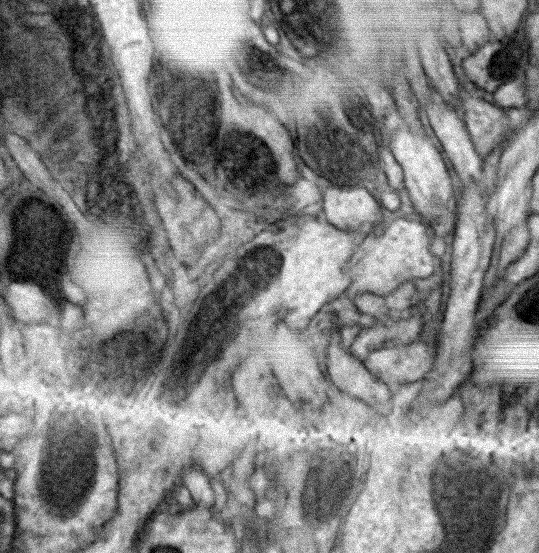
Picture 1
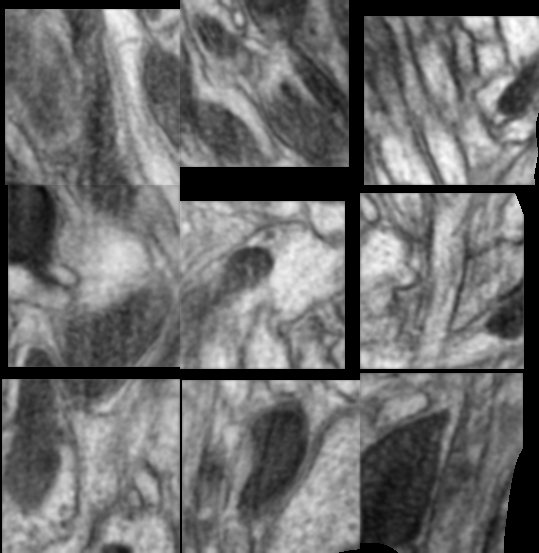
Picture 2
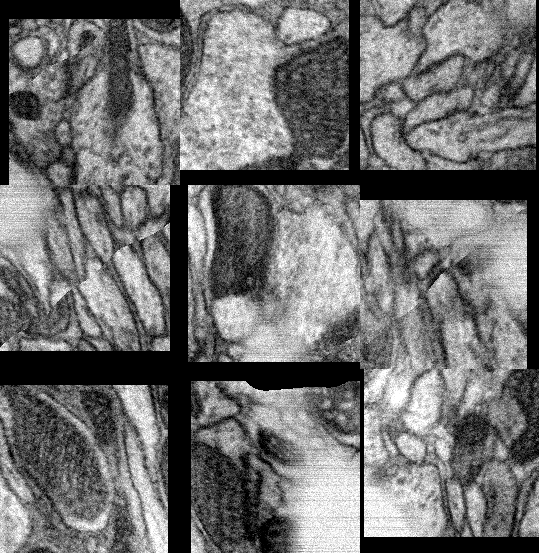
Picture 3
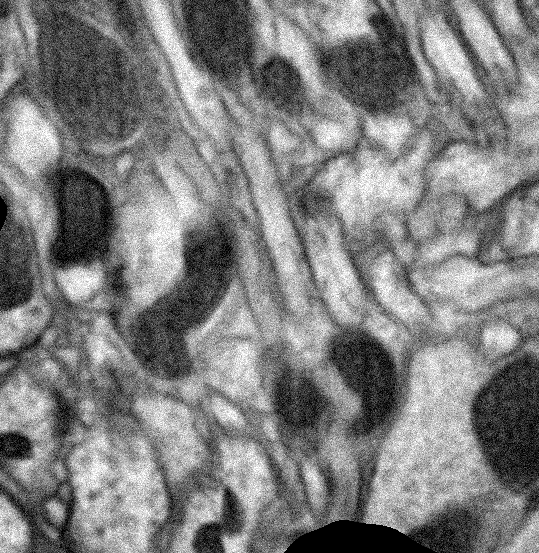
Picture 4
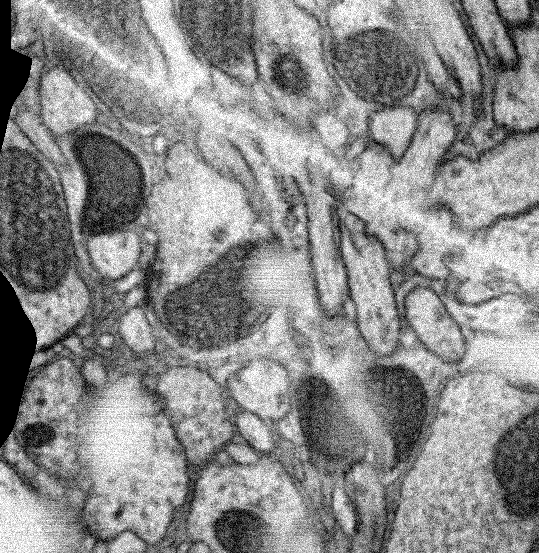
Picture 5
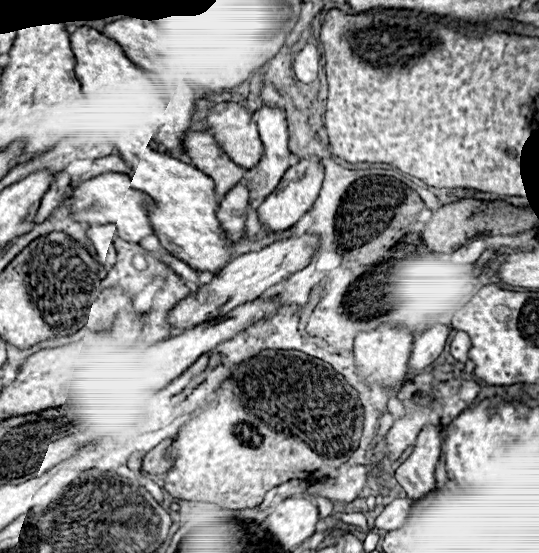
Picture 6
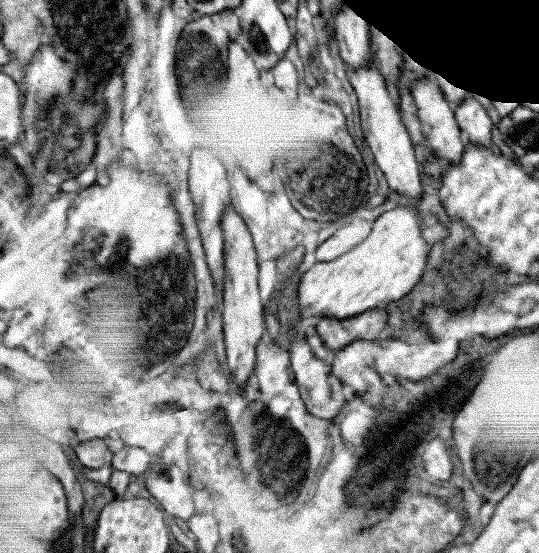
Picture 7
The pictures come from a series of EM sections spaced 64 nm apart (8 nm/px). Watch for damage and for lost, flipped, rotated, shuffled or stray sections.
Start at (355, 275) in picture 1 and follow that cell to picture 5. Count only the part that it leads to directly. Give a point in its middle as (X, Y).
(520, 173)

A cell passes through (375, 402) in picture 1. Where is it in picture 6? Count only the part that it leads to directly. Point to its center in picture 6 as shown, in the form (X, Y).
(300, 189)

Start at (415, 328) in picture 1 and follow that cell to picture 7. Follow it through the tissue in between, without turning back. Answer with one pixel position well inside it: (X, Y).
(410, 357)

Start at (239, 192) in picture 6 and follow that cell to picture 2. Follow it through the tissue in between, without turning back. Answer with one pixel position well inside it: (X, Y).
(326, 315)

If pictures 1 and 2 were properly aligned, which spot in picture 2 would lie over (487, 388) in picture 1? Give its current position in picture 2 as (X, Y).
(454, 389)

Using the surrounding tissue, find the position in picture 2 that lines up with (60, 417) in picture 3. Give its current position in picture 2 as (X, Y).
(36, 21)

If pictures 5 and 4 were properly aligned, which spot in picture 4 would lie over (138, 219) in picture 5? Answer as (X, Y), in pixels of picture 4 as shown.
(101, 243)

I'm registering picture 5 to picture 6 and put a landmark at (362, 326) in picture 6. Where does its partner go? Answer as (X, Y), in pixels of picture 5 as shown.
(282, 374)

